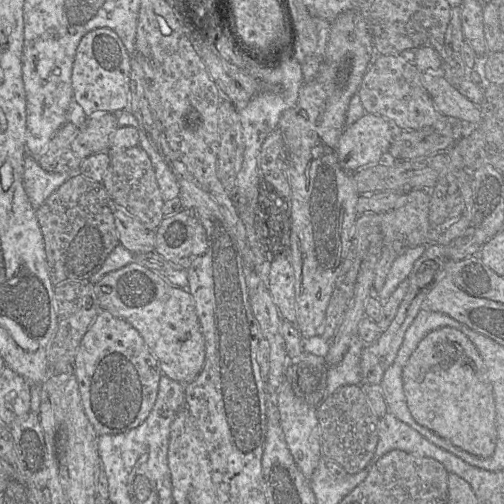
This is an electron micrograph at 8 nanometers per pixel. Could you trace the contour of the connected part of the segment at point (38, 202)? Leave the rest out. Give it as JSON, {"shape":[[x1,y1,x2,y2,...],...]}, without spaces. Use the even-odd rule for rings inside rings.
{"shape":[[27,154,23,168,23,185,34,210,37,211,46,199,72,175,73,173,69,172,46,172,35,157]]}

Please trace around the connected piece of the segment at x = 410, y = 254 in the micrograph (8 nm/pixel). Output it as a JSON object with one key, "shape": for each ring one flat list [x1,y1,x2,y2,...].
{"shape":[[424,244,408,248,401,252,393,261,385,283,377,297,381,301,387,300,395,289,408,277,414,263,421,257,428,246]]}

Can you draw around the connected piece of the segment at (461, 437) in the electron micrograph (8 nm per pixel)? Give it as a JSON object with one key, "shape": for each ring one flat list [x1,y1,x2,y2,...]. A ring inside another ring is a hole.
{"shape":[[452,327,429,332,409,357,402,377,408,409,418,424,472,455,487,458,493,454,497,430,492,387,476,347,462,332]]}

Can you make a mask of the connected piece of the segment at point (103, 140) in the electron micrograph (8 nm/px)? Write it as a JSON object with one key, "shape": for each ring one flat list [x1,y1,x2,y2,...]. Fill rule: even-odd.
{"shape":[[115,113,87,117,71,145,72,153,84,160,93,154,109,152,111,137,118,127]]}

